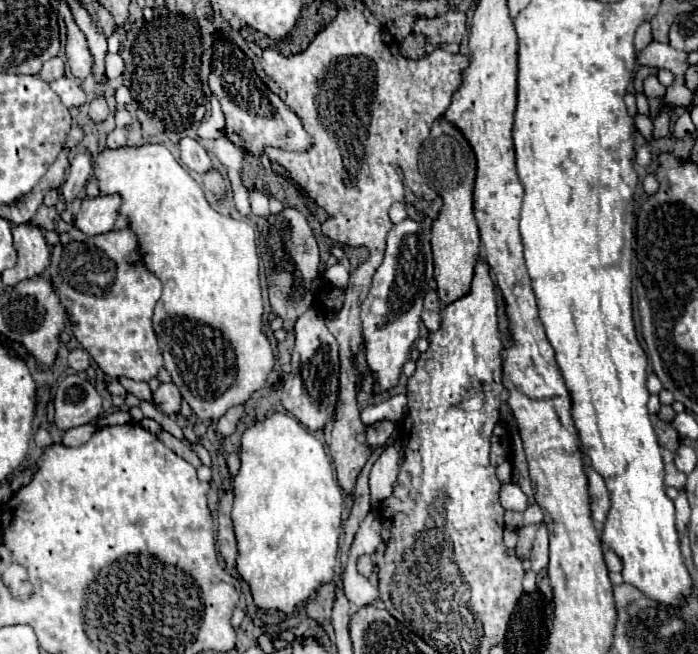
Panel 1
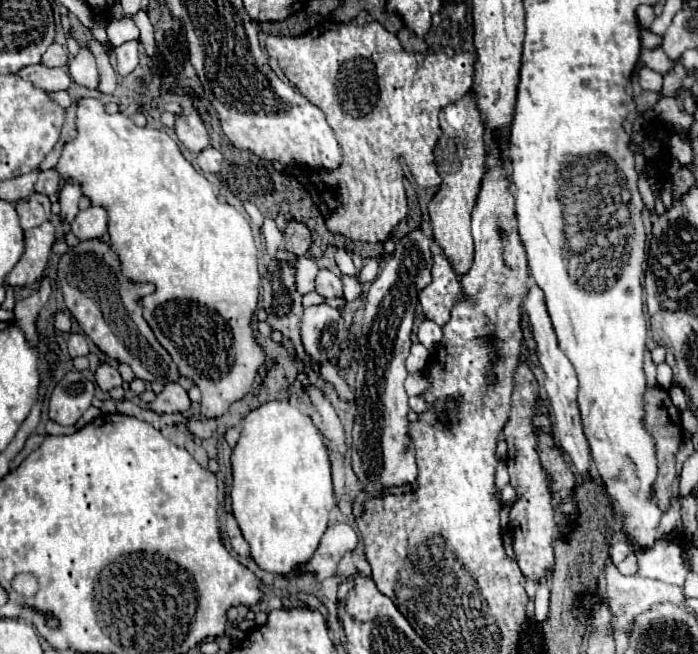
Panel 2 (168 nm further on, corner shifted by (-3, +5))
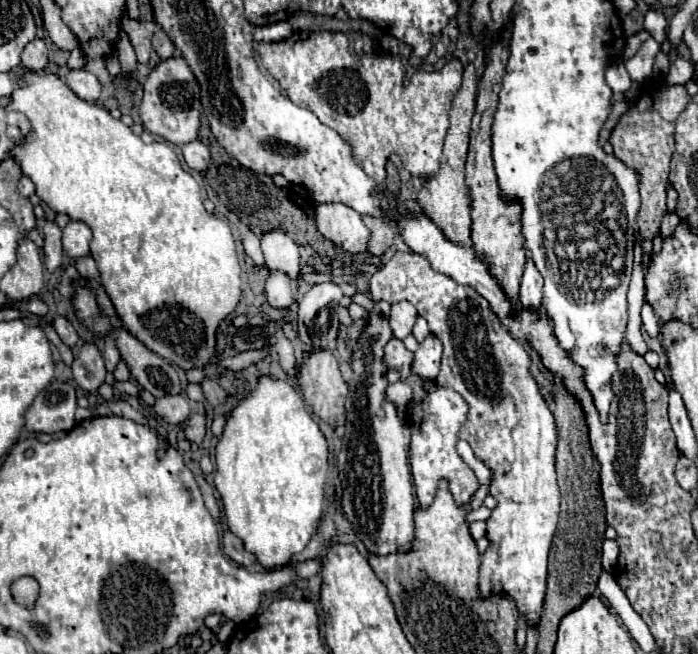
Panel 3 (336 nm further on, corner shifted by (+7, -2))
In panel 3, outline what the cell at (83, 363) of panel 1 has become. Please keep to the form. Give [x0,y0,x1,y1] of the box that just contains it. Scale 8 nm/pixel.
[53,316,77,348]

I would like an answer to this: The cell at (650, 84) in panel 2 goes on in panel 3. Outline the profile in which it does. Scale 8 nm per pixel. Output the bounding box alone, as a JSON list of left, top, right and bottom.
[605,62,633,94]

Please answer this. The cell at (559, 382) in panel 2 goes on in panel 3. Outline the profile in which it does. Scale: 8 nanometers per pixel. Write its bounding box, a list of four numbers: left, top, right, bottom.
[519,262,543,312]

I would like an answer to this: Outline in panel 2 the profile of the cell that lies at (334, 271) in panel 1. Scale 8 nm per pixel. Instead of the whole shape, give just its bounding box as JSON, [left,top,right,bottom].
[341,275,361,301]

